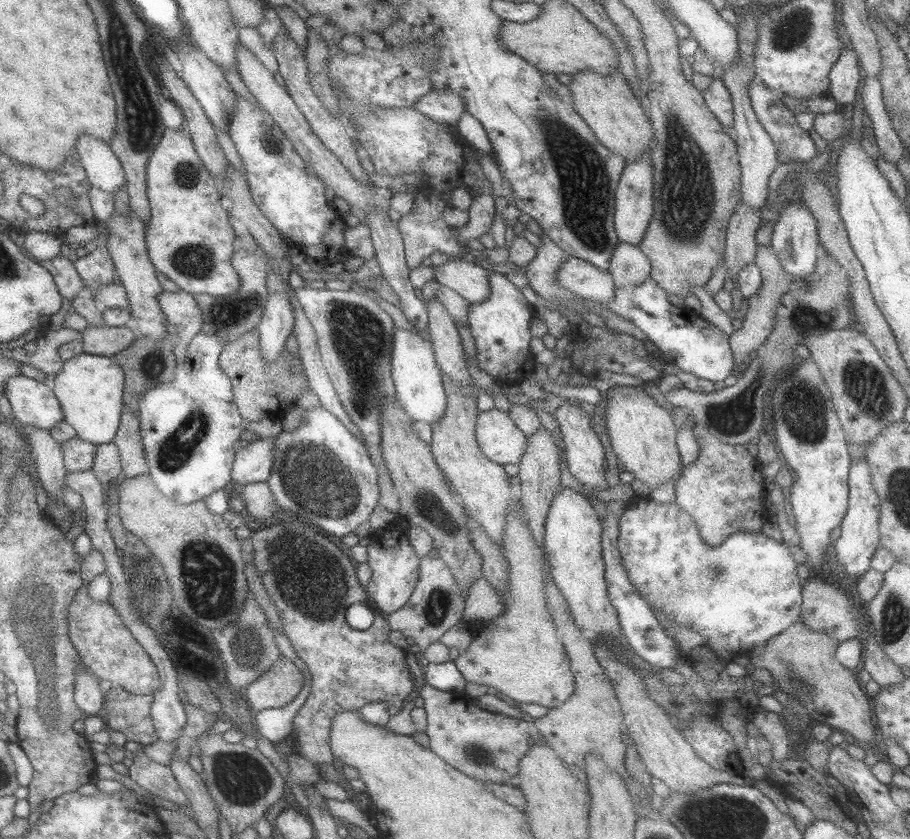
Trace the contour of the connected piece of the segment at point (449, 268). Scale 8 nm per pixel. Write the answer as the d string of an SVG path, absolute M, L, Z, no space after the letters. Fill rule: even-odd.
M449 259L445 264L432 266L434 280L440 286L454 290L470 303L485 301L490 291L490 272L471 259Z

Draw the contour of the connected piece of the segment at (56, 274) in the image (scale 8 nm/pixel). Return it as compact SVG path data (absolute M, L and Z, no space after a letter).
M63 255L39 262L52 274L60 295L68 300L86 293L85 285L75 267L75 262Z

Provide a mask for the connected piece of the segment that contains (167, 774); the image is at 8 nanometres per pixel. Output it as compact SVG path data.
M143 750L135 752L133 760L127 763L130 778L142 788L177 805L188 806L187 794L180 788L169 766L154 762Z

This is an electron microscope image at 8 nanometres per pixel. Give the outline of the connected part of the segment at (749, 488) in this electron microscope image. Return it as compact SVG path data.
M700 424L694 425L694 436L700 447L698 458L682 468L675 484L675 501L685 513L688 513L696 523L702 540L710 546L721 545L730 534L740 531L760 533L762 525L770 518L766 505L766 478L763 466L755 456L752 456L745 445L731 445L722 442Z

